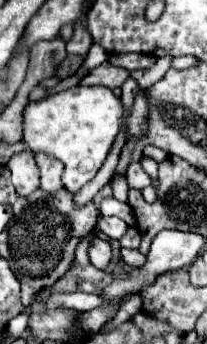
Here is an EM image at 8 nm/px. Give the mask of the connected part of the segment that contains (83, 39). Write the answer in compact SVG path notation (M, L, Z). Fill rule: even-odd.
M79 18L75 22L75 34L71 38L71 42L67 44L67 54L69 56L87 56L89 48L91 48L93 40L89 38L89 32L85 30L85 18Z

